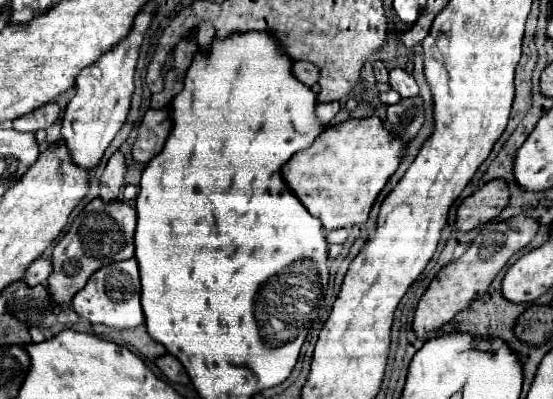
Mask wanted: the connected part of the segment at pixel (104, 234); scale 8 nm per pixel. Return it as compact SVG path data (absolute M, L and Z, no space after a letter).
M101 197L93 199L85 205L85 209L73 219L69 231L61 237L61 241L53 249L53 273L49 275L49 291L53 297L53 303L59 307L65 307L71 297L83 289L91 273L101 269L103 265L125 261L135 255L135 221L137 211L125 203L125 201L101 201Z

